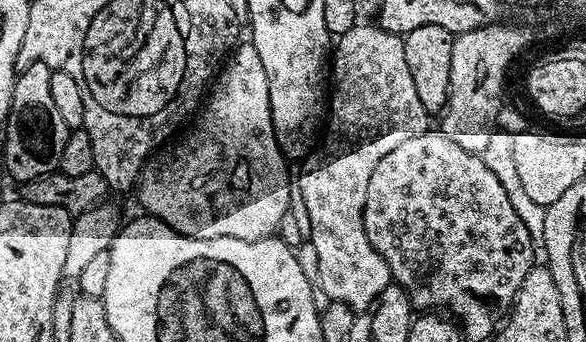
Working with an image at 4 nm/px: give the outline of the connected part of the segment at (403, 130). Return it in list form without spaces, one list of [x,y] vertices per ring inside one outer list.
[[[357,23],[349,31],[338,34],[333,45],[329,81],[329,120],[325,125],[327,138],[324,141],[322,138],[318,148],[308,153],[298,166],[297,190],[308,211],[309,243],[317,250],[317,283],[321,291],[325,291],[330,301],[340,301],[350,309],[362,311],[379,298],[387,285],[392,284],[385,259],[377,255],[373,243],[369,243],[369,235],[365,235],[363,230],[365,191],[369,191],[373,167],[377,167],[377,163],[381,163],[389,151],[405,143],[405,139],[428,132],[429,114],[425,107],[421,107],[417,87],[413,87],[413,75],[409,75],[403,37],[380,29],[375,23]]]

